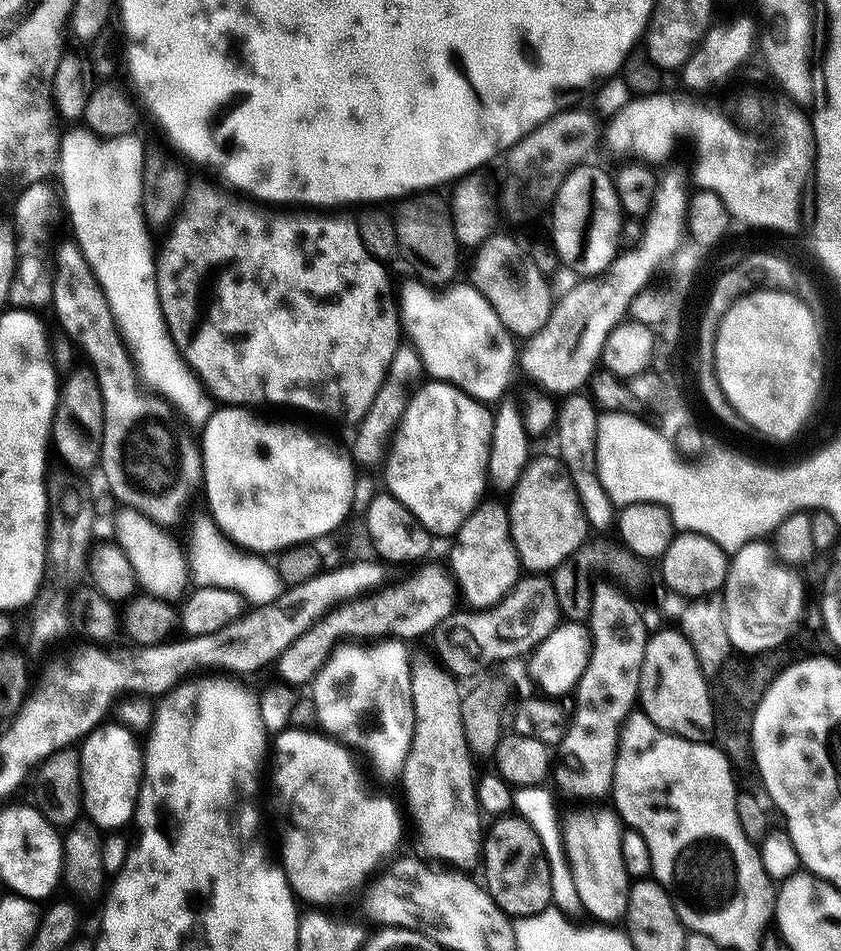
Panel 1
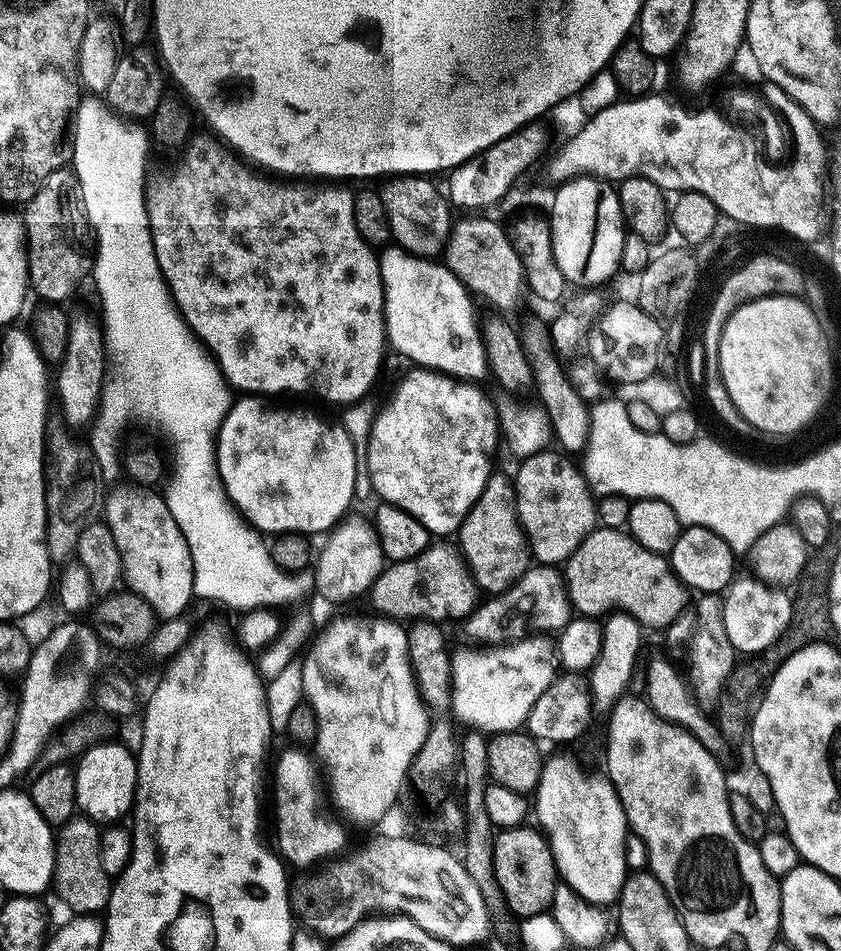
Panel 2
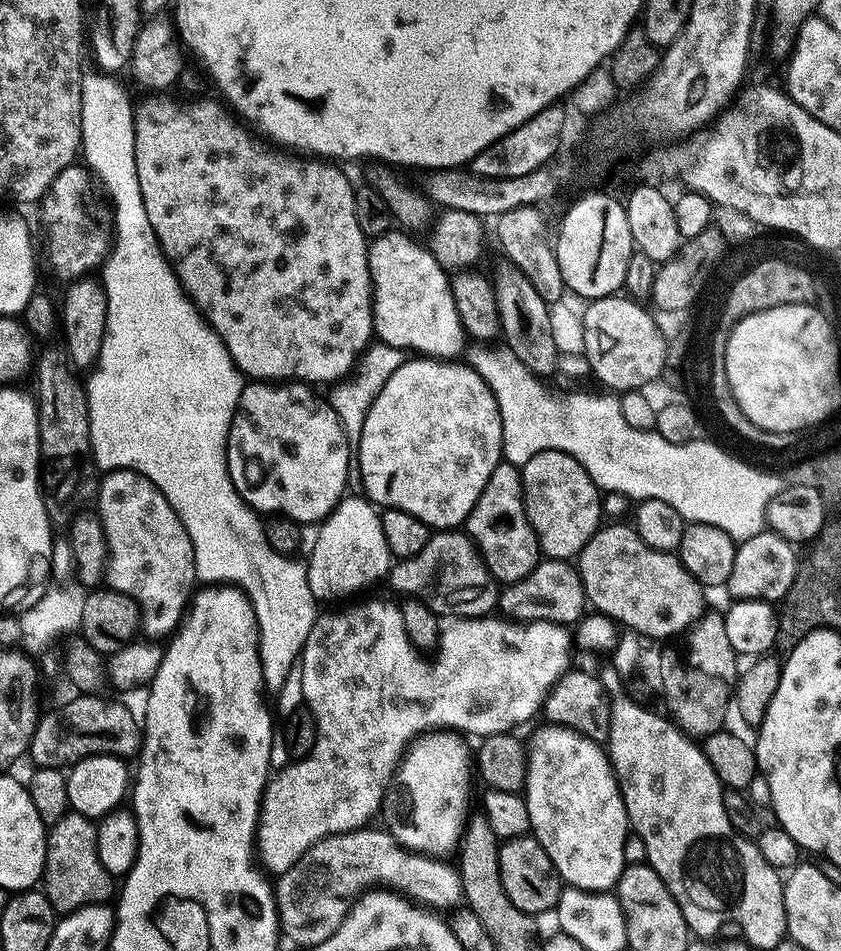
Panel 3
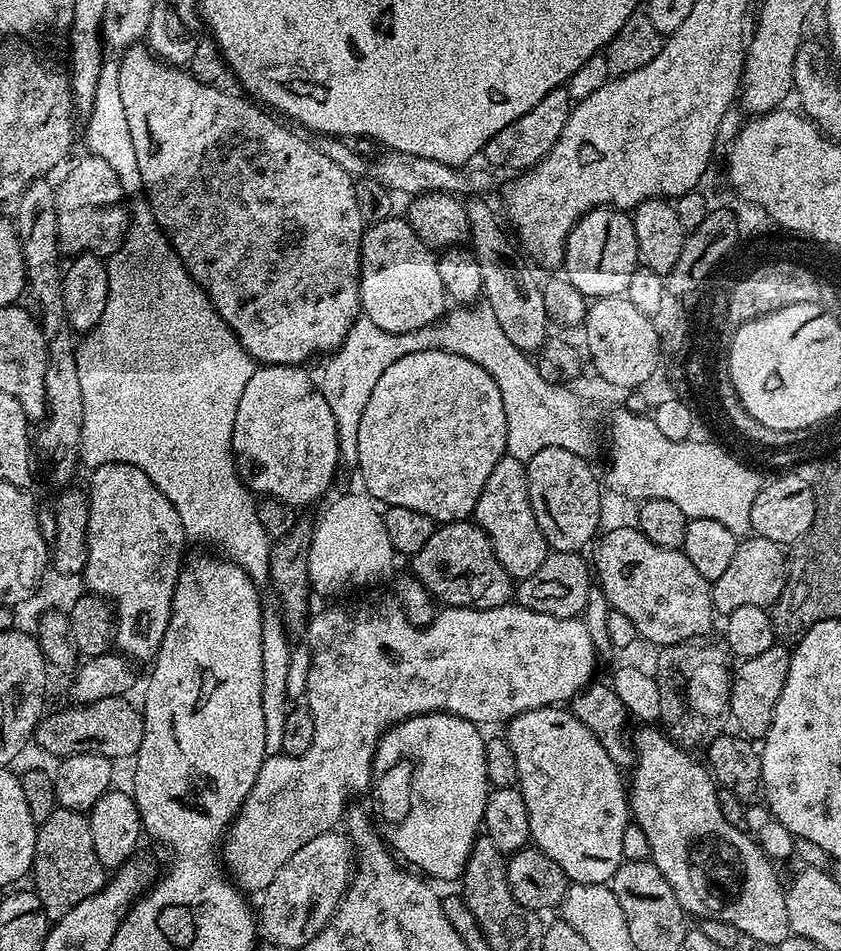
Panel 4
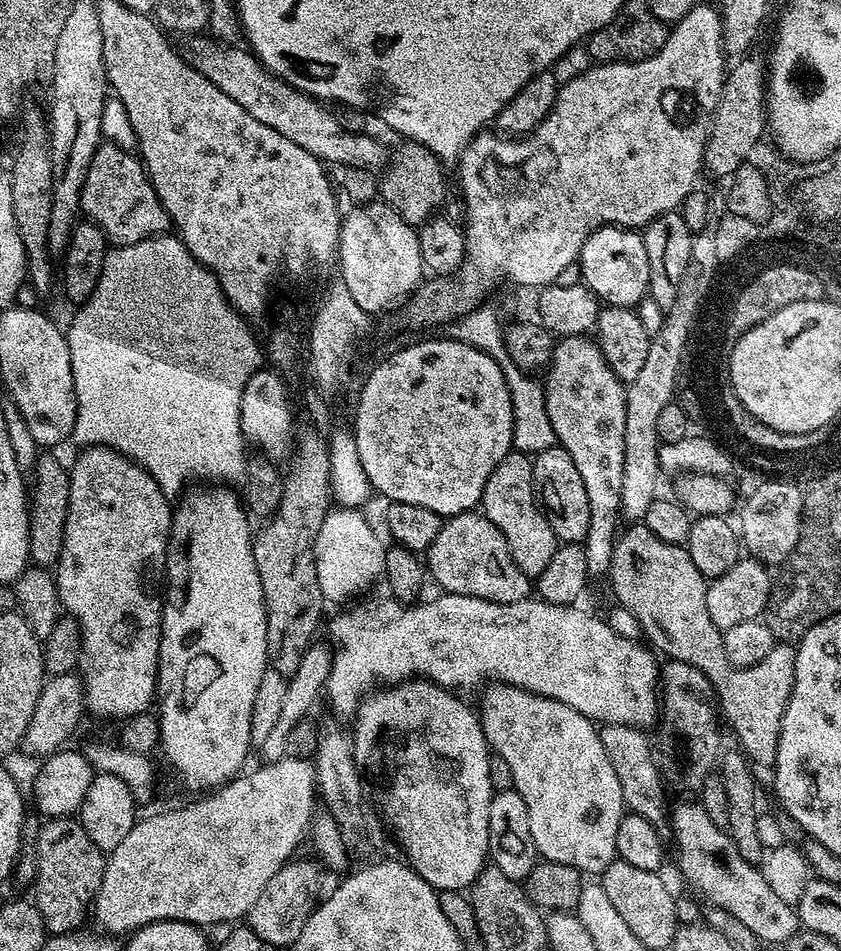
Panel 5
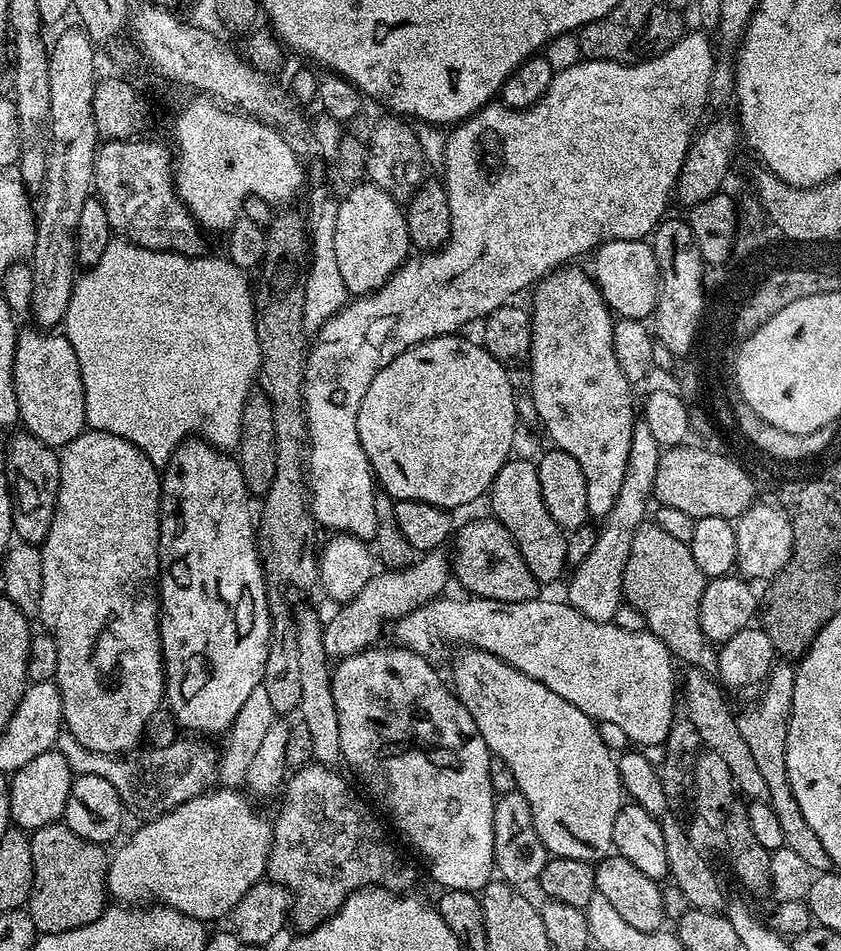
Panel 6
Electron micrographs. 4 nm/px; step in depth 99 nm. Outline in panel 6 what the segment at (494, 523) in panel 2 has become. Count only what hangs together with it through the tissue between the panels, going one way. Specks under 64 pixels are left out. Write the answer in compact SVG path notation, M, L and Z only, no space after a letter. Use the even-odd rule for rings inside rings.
M510 458L498 470L490 489L492 496L491 515L506 530L510 530L510 538L518 546L526 566L530 566L530 574L534 574L537 585L552 584L568 564L566 548L568 538L565 529L550 516L546 502L542 496L542 486L538 482L538 470L531 459Z

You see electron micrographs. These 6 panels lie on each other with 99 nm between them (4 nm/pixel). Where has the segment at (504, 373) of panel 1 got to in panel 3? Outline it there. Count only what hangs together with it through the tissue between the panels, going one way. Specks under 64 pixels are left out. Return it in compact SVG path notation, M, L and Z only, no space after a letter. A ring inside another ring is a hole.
M393 230L387 232L386 234L382 234L381 236L375 237L375 239L373 239L371 243L369 243L368 265L370 266L370 272L372 274L372 319L374 321L375 335L378 337L379 343L389 344L390 346L394 346L395 348L402 348L412 354L423 354L428 358L459 357L456 355L458 355L460 351L462 351L461 353L465 351L464 340L466 341L466 333L464 327L462 326L462 322L460 321L458 310L455 306L454 294L452 293L449 273L445 268L443 268L443 266L439 264L439 262L436 261L436 259L432 257L431 251L429 251L429 249L425 247L425 245L423 248L422 245L415 244L415 242L412 241L411 238L413 237L409 235L407 231Z

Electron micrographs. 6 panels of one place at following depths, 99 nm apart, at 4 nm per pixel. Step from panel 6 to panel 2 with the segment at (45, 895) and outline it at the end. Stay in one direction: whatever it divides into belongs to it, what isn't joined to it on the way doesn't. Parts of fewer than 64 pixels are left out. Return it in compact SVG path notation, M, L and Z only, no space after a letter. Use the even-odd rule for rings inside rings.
M76 814L59 825L55 833L56 857L52 871L51 887L56 888L60 900L76 914L100 914L108 907L108 899L112 893L113 877L102 870L102 854L100 853L100 833L95 820L89 820L83 814Z

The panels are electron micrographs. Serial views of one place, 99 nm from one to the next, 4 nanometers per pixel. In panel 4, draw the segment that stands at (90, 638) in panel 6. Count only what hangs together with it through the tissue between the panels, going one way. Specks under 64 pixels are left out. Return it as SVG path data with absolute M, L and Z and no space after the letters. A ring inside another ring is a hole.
M103 464L91 469L90 476L92 481L86 485L90 522L84 587L114 605L115 647L133 661L151 661L166 634L176 583L186 563L182 518L170 506L170 498L138 466Z

